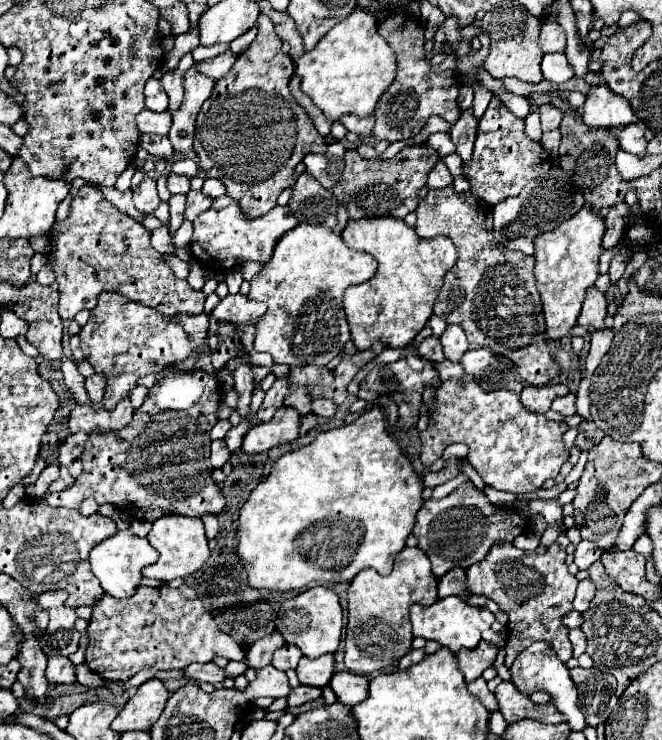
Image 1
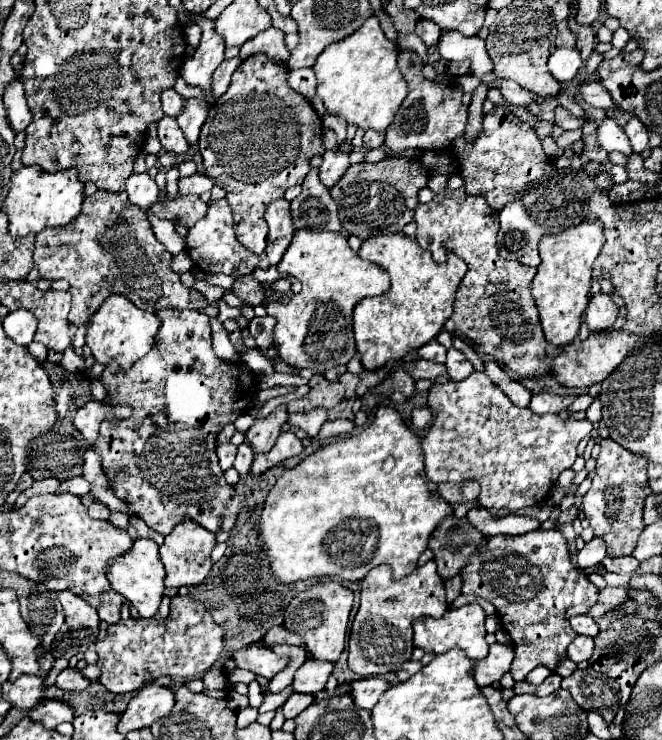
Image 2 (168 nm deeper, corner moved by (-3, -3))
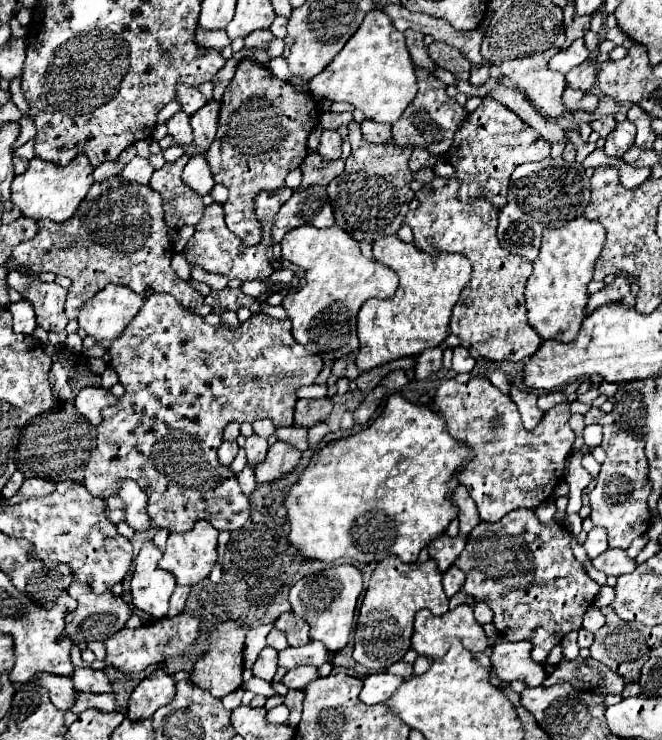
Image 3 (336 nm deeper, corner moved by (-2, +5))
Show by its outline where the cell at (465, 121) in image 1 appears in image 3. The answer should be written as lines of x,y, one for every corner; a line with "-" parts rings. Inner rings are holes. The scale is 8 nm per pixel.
471,67
469,83
471,83
473,87
481,87
487,79
489,79
489,71
487,71
487,67

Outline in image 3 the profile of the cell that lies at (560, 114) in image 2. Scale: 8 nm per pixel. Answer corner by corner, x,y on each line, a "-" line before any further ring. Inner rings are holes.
567,87
567,89
563,91
563,105
565,105
565,109
571,111
571,113
575,113
575,111
593,113
595,107
597,107
597,101
599,101
599,99
597,99
591,91
585,93
585,91
575,91
575,89
571,89
571,87

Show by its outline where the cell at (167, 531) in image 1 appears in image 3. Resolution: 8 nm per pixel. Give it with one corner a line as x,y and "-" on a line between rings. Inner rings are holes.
207,521
195,523
195,527
185,533
169,533
159,567
173,573
177,585
199,583
211,573
217,559
217,537
219,531

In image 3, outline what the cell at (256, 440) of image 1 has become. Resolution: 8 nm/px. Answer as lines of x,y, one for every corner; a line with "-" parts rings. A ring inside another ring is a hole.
275,441
269,447
267,459
255,467
255,477
259,483
275,481
275,479
283,477
285,473
293,471
295,465
299,463
299,459
301,459
301,451
297,447
293,447
291,443
285,443
285,441

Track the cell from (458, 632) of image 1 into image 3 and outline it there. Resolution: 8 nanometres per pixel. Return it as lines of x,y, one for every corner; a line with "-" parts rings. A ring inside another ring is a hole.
461,603
459,607
455,607
453,611
447,611
445,615
439,615
435,617
431,611
427,609
421,609
417,611
415,615
415,633
413,633
413,639
411,639
411,645
413,649
419,653
419,655
427,655
431,659
439,659
447,653
449,649
449,639
461,639
463,645
471,651
485,651
489,647
487,643
487,637
485,637
485,631
483,627
477,623
477,619
473,617
473,609
471,605
467,603

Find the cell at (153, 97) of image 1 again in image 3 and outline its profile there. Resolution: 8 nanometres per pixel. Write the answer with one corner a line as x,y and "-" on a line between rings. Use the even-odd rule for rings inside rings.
177,85
177,91
175,91
175,101
179,101
181,105
181,111
185,111
187,115
193,115
199,107
203,107
203,103
207,103
207,99
199,93
197,87
191,87
191,85

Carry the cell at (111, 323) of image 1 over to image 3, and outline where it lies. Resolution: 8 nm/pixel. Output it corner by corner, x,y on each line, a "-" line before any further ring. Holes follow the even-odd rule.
107,285
79,313
79,327
95,337
97,345
109,349
111,343
125,331
145,299
123,285

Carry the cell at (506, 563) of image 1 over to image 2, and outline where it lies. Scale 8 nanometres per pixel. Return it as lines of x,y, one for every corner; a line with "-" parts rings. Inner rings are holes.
538,529
524,535
488,537
484,547
480,547
480,551
472,559
468,559
468,563
460,569
460,577
462,595
480,595
496,607
498,617
502,621
502,629
512,637
512,645
516,651
516,659
510,669
516,681
524,681
526,675
538,665
544,665
554,671
558,657
566,655
566,649
574,639
574,631
570,629
568,619
574,615
588,613
588,607
592,607
598,599
596,585
592,585
586,575
582,575
570,565
568,545
560,531

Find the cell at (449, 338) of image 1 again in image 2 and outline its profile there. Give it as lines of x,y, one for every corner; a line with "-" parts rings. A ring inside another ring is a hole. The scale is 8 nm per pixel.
450,349
448,351
448,359
446,359
446,369
448,369
448,375
452,381
460,381
460,379
466,379
474,369
472,369
472,363
464,357
464,353
460,353
458,349

